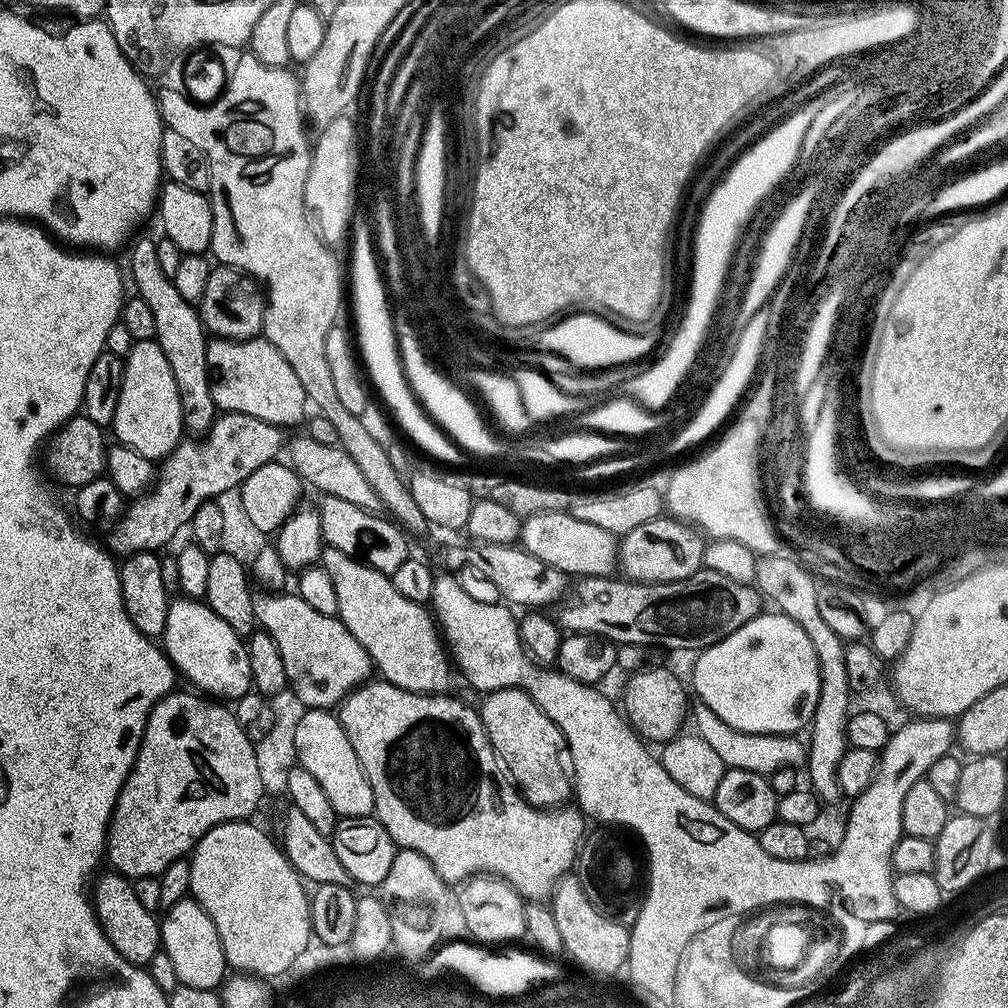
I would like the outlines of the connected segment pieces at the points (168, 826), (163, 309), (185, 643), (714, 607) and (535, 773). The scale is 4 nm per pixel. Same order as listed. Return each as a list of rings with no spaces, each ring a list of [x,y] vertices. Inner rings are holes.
[[[173,690],[166,696],[161,696],[160,700],[150,710],[148,721],[144,727],[144,736],[140,739],[140,748],[136,752],[136,761],[118,794],[118,802],[112,811],[112,821],[108,824],[108,842],[106,845],[106,860],[115,871],[121,876],[135,878],[138,876],[160,876],[170,862],[185,859],[196,847],[196,843],[205,836],[214,826],[219,824],[229,824],[235,820],[248,820],[256,812],[256,807],[260,804],[260,799],[265,799],[266,793],[262,786],[261,775],[258,774],[257,759],[255,757],[256,745],[247,729],[240,724],[235,711],[223,703],[212,698],[205,698],[195,691],[180,692]]]
[[[137,235],[131,241],[127,249],[129,252],[126,272],[130,277],[131,287],[132,284],[136,287],[135,295],[150,306],[155,323],[156,344],[162,346],[162,354],[166,354],[166,362],[170,362],[170,370],[174,373],[174,383],[178,386],[178,402],[182,402],[184,431],[189,437],[200,438],[210,430],[210,426],[218,415],[214,398],[210,394],[210,378],[206,362],[210,336],[204,331],[197,305],[186,302],[186,298],[178,294],[178,286],[174,286],[172,277],[163,272],[158,262],[156,240],[153,237],[139,236]]]
[[[173,597],[168,603],[162,637],[162,648],[168,660],[177,673],[181,677],[186,676],[199,691],[220,700],[237,701],[253,687],[245,641],[218,614],[214,614],[205,601],[177,597]]]
[[[704,568],[701,571],[695,572],[690,578],[682,578],[681,580],[675,580],[674,582],[666,582],[665,584],[641,584],[639,582],[633,582],[627,578],[609,578],[607,576],[585,576],[579,581],[580,584],[576,588],[576,596],[569,595],[567,599],[563,601],[555,609],[554,619],[557,624],[565,633],[571,634],[574,632],[581,632],[582,634],[594,634],[595,636],[601,636],[607,640],[612,641],[613,644],[619,646],[621,644],[640,644],[644,648],[651,648],[653,650],[665,650],[669,648],[672,652],[700,652],[703,648],[708,650],[715,649],[716,645],[721,644],[730,634],[734,634],[734,630],[738,630],[742,626],[746,626],[746,622],[750,622],[754,617],[761,615],[762,597],[755,587],[749,584],[742,584],[740,582],[734,582],[730,578],[726,578],[726,574],[718,574],[714,570]]]
[[[501,686],[497,692],[487,693],[481,700],[484,701],[478,704],[480,727],[484,729],[484,733],[487,734],[505,773],[510,777],[512,783],[520,789],[520,794],[524,800],[528,804],[533,804],[535,808],[549,810],[563,805],[567,801],[564,799],[567,796],[569,799],[573,795],[574,784],[566,771],[566,745],[559,726],[536,705],[534,698],[523,688]]]

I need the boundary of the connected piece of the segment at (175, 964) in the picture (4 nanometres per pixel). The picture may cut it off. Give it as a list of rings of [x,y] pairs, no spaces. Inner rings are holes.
[[[191,898],[179,900],[163,913],[160,920],[160,942],[163,955],[168,955],[168,964],[181,985],[208,991],[223,985],[226,979],[224,947],[210,914],[202,910],[198,901]]]

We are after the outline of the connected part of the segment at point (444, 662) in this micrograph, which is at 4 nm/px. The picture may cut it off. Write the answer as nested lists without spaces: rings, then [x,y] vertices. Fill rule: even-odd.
[[[325,547],[319,563],[326,574],[330,574],[330,582],[334,582],[340,620],[346,630],[362,642],[375,671],[383,679],[411,692],[444,694],[451,689],[448,687],[452,684],[454,668],[433,613],[425,605],[402,598],[402,594],[394,590],[391,575],[337,548]]]

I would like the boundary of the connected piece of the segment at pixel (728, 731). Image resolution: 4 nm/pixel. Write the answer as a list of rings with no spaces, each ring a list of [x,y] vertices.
[[[699,702],[690,708],[691,723],[696,723],[695,735],[701,736],[709,746],[716,751],[718,758],[722,758],[725,769],[737,768],[750,770],[759,776],[771,777],[772,772],[779,768],[792,768],[795,764],[803,765],[806,760],[806,744],[799,735],[779,736],[778,734],[750,734],[742,730],[734,730],[734,726],[726,726],[710,706]]]

